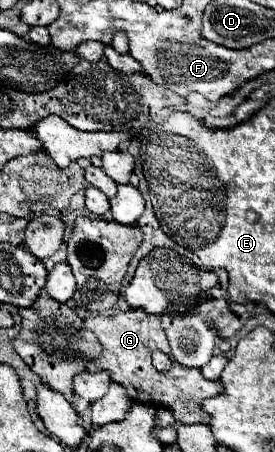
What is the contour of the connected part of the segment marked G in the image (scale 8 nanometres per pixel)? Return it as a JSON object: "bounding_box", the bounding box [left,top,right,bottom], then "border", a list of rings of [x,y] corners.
{"bounding_box":[85,309,223,425],"border":[[[129,309],[125,313],[117,313],[111,317],[89,317],[85,319],[85,327],[93,331],[99,341],[105,345],[105,353],[97,359],[93,359],[87,369],[107,369],[111,373],[111,379],[127,389],[127,395],[145,405],[155,405],[155,407],[167,407],[175,421],[181,425],[195,425],[195,423],[209,423],[211,415],[203,411],[201,401],[209,397],[217,397],[223,393],[223,383],[209,381],[201,375],[199,369],[185,369],[179,367],[177,363],[171,365],[169,371],[161,373],[153,367],[151,353],[153,351],[169,351],[169,341],[165,335],[165,329],[159,321],[159,315],[149,315],[143,309]]]}

